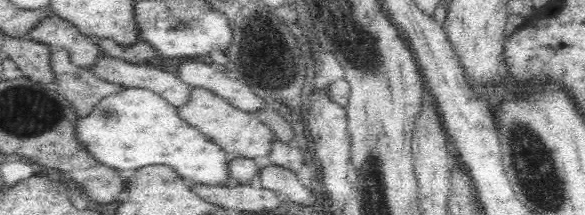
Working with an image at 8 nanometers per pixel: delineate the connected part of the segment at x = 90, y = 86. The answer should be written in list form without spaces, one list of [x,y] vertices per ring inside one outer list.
[[[54,49],[51,64],[57,76],[59,92],[75,103],[80,118],[90,117],[103,99],[127,91],[125,86],[97,77],[93,69],[75,67],[65,49]]]

